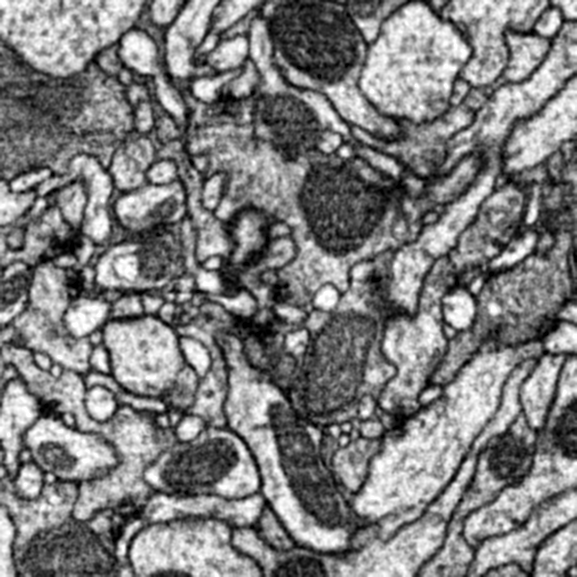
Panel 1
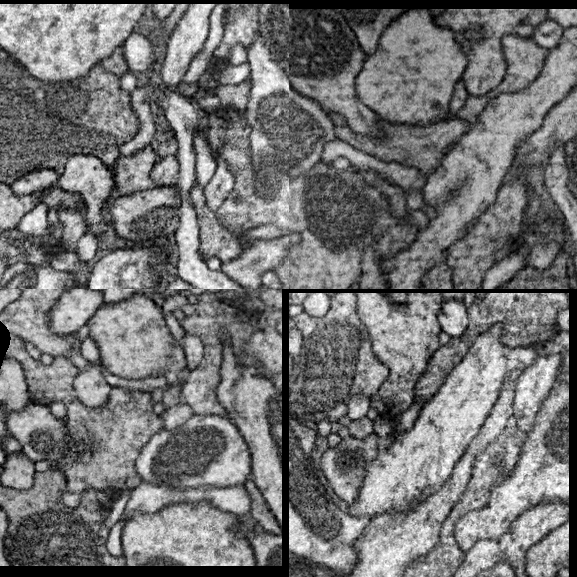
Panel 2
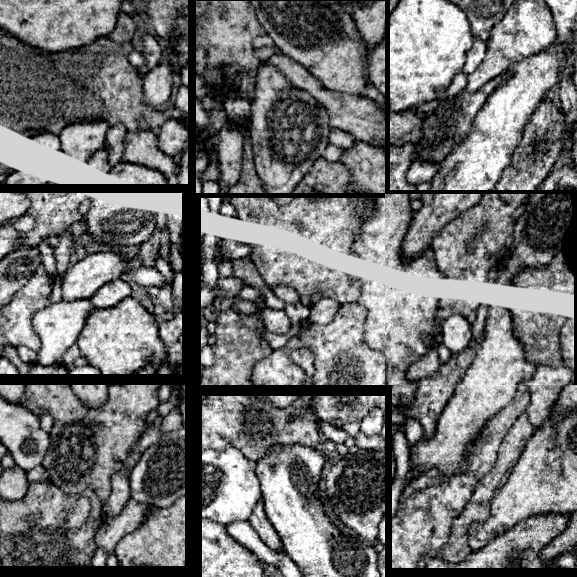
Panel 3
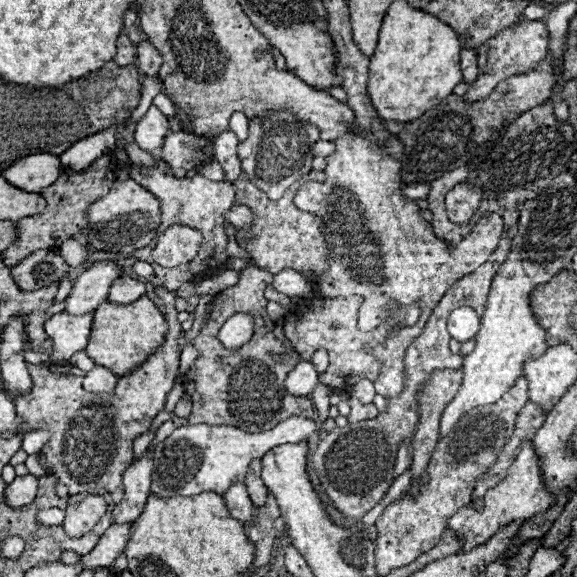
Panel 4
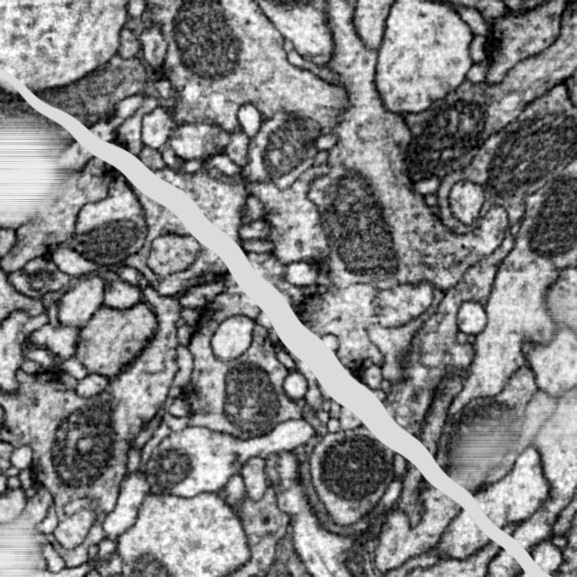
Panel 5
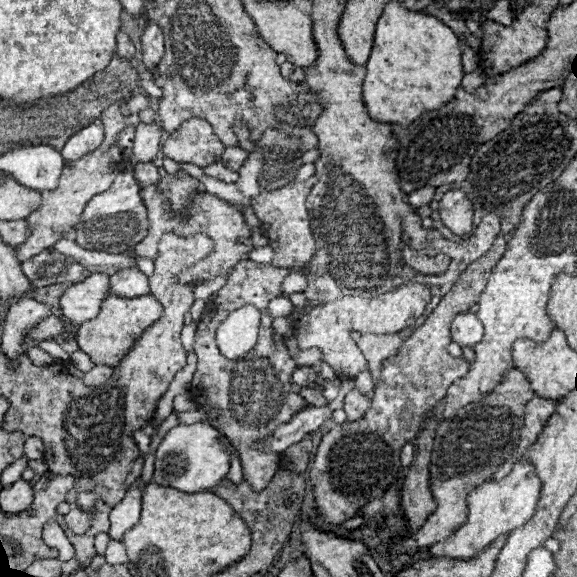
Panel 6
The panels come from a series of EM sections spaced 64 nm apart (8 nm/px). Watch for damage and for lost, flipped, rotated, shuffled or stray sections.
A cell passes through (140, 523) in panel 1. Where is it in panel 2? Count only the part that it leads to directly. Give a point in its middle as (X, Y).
(115, 544)

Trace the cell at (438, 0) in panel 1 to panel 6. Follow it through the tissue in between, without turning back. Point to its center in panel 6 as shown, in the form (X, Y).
(358, 23)

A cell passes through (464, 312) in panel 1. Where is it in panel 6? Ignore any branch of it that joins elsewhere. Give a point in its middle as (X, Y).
(467, 331)

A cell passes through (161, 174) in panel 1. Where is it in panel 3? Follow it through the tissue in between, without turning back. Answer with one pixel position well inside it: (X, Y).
(174, 136)

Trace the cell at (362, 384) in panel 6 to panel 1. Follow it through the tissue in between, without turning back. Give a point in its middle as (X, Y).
(367, 407)

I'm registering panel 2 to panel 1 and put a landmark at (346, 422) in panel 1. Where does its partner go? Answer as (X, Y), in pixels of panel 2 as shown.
(338, 426)

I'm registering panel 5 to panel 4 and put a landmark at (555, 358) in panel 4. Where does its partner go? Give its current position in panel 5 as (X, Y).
(561, 350)

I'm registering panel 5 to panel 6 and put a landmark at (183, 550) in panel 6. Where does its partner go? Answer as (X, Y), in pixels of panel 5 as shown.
(182, 552)

